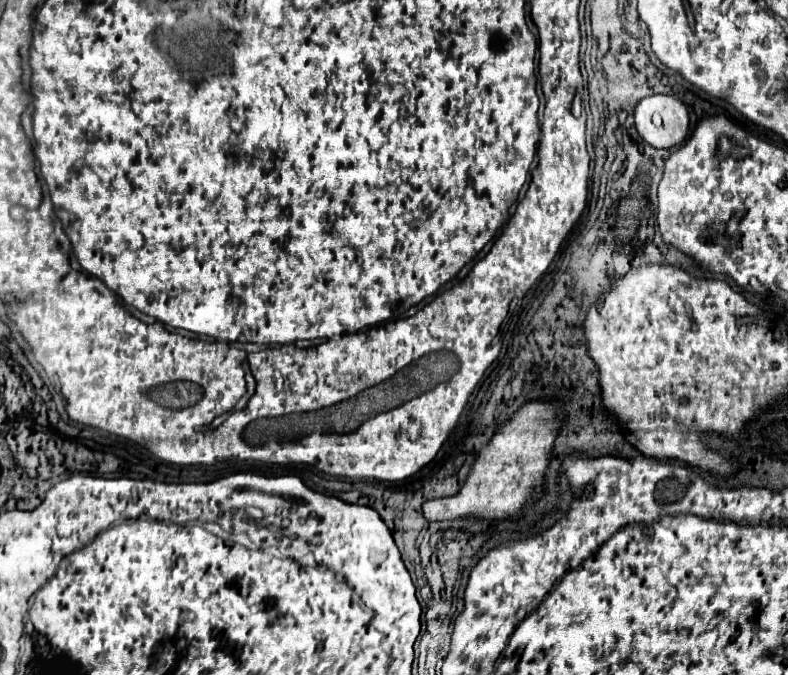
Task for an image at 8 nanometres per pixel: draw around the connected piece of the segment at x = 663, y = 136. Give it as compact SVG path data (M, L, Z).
M648 96L634 108L640 138L654 148L672 148L688 136L688 110L672 96Z

